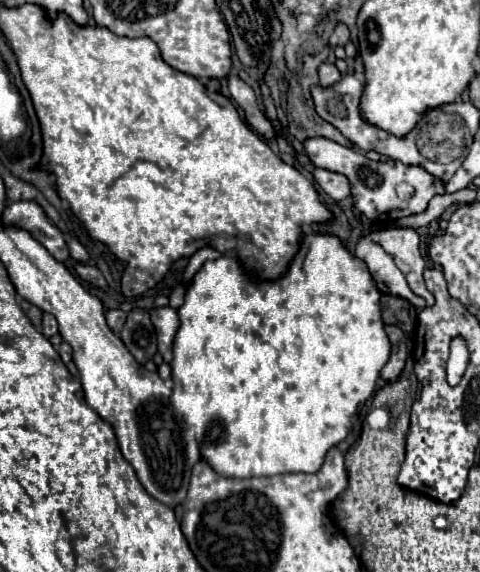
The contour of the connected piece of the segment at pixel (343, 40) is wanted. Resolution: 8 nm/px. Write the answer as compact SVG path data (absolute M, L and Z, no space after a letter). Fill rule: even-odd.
M337 23L337 27L333 29L333 33L331 33L331 37L329 37L329 45L331 47L337 47L337 45L347 45L347 41L349 41L349 29L347 29L347 25L343 25L343 23Z

